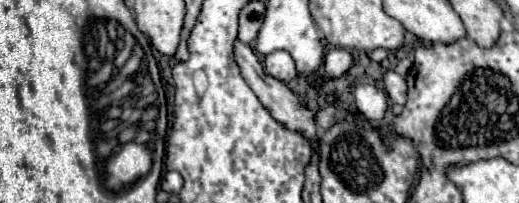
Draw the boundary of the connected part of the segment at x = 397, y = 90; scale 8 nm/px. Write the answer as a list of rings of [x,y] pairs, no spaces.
[[[386,70],[384,72],[384,84],[386,84],[386,92],[388,96],[394,100],[394,102],[406,102],[406,80],[392,72],[392,70]]]

